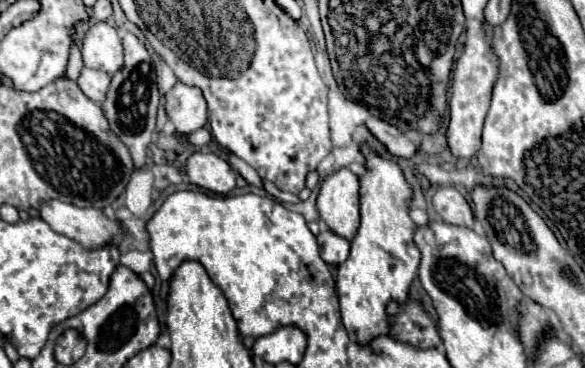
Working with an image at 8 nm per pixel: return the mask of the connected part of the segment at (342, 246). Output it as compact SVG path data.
M321 230L321 234L317 236L317 244L321 250L321 258L327 264L343 264L343 260L347 260L349 256L349 240L337 236L331 230Z

